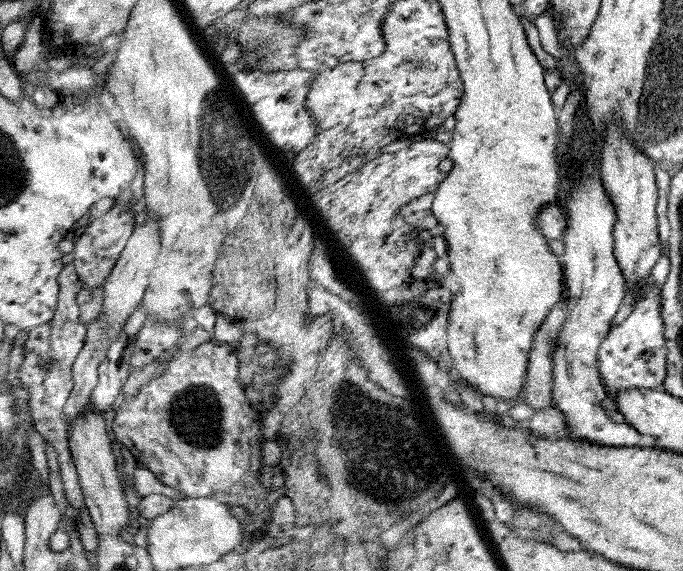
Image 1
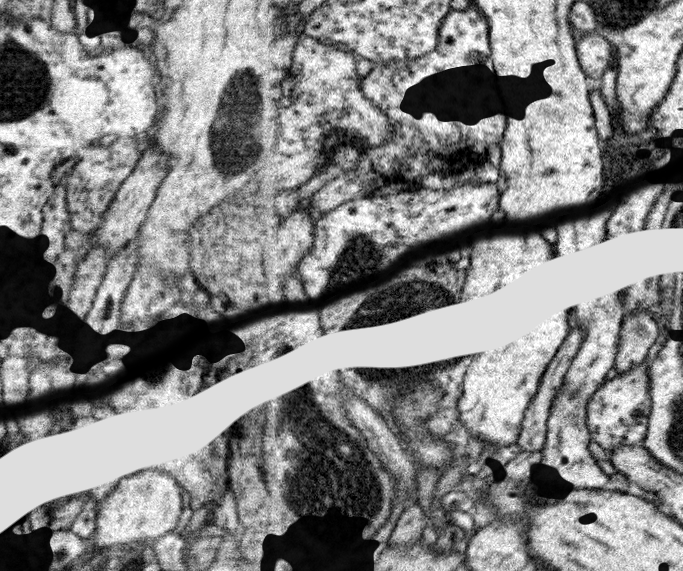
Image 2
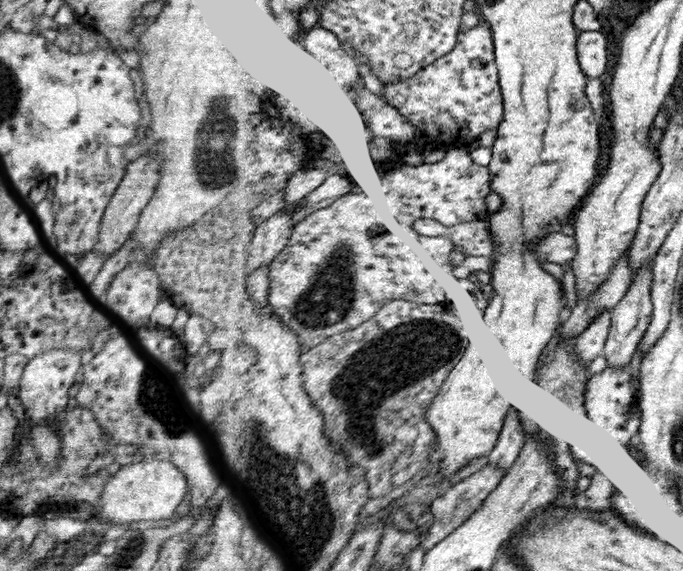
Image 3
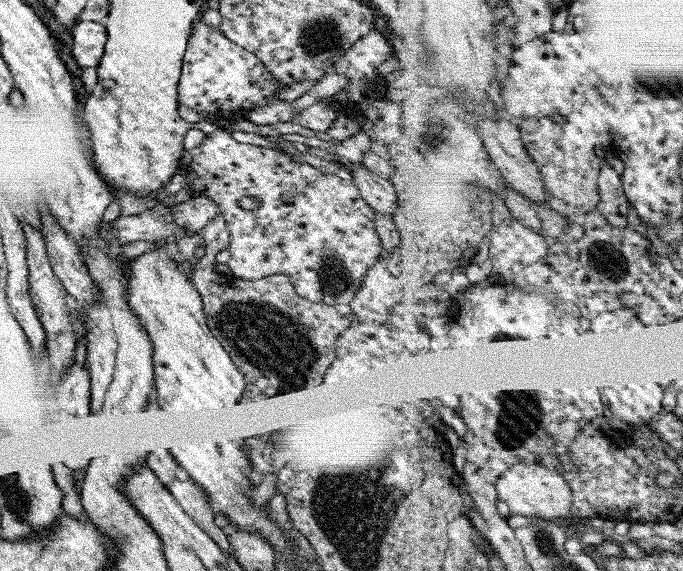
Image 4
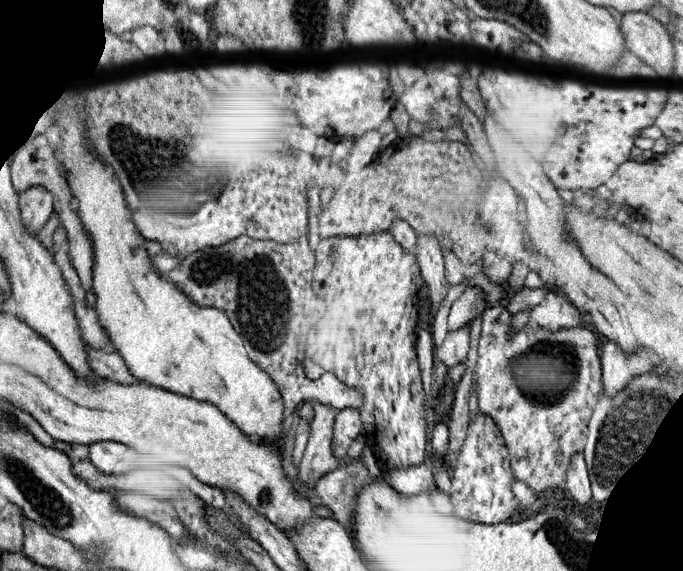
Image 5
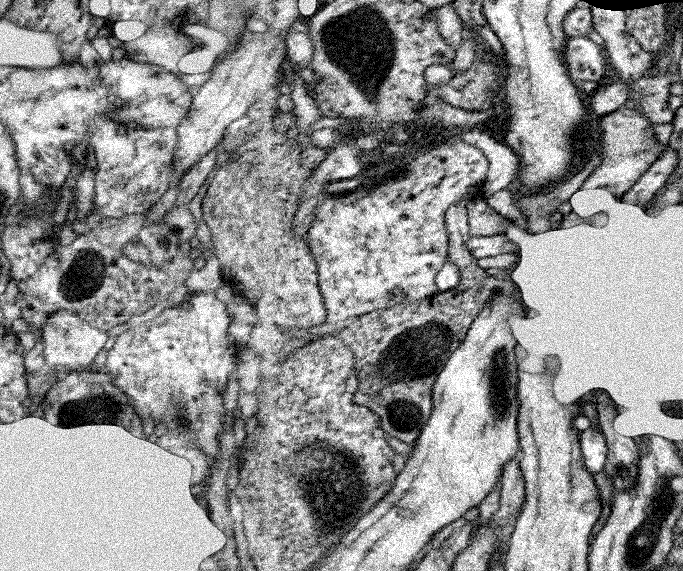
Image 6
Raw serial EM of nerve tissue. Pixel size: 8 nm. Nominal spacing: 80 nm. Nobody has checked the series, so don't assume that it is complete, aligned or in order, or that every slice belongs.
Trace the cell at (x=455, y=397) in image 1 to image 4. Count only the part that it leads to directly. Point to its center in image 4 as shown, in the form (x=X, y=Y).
(x=281, y=347)

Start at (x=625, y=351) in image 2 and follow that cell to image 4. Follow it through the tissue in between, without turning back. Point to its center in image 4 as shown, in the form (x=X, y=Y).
(x=44, y=288)

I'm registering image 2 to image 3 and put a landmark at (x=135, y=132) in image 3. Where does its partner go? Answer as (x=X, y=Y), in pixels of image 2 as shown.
(x=161, y=118)

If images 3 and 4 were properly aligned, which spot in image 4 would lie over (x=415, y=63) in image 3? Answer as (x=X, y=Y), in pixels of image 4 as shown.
(x=269, y=56)

